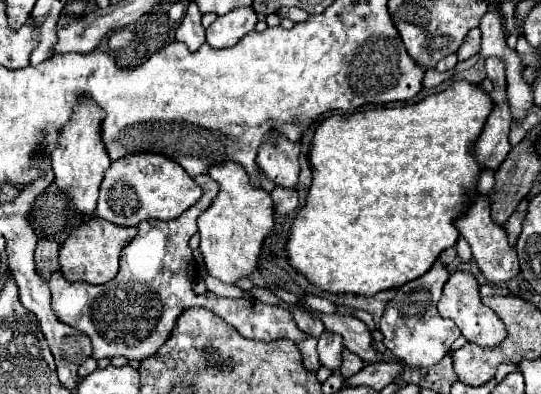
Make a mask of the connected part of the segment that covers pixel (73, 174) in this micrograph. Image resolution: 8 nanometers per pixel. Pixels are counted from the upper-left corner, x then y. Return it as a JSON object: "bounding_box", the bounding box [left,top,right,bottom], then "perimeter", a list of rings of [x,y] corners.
{"bounding_box":[51,97,111,215],"perimeter":[[[89,97],[77,99],[77,107],[73,107],[73,115],[71,115],[69,123],[63,127],[61,137],[57,141],[57,149],[51,155],[55,183],[59,185],[61,191],[65,191],[73,197],[77,211],[81,211],[85,215],[91,215],[95,211],[103,173],[111,165],[111,159],[105,151],[105,143],[101,139],[103,119],[105,119],[105,113],[101,111],[101,107],[97,107],[97,103],[93,103],[93,99],[89,99]]]}

